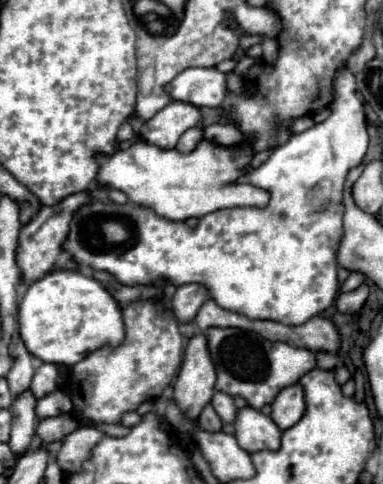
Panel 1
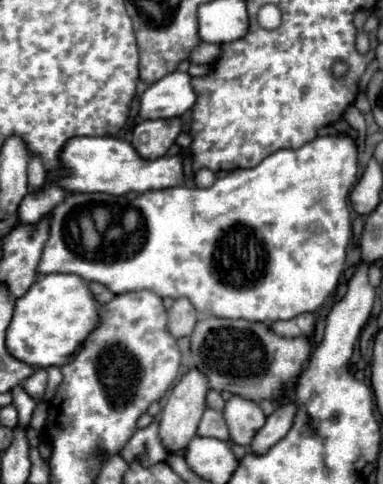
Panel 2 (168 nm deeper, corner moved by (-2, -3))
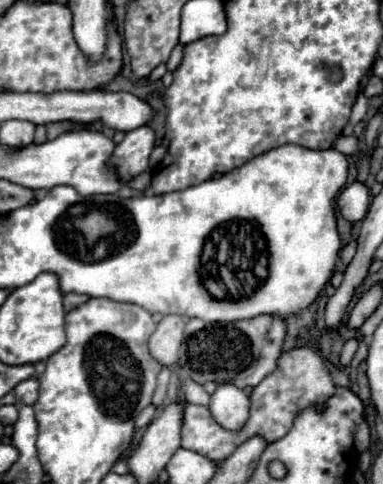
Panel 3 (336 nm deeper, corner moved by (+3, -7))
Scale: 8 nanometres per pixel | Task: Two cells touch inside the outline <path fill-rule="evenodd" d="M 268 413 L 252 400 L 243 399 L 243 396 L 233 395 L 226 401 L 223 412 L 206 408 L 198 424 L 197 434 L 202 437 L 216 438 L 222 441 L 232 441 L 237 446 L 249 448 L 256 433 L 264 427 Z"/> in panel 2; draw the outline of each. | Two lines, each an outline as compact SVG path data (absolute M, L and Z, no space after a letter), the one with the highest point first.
M233 395L223 409L229 429L229 440L237 446L249 448L256 433L264 427L268 413L252 400Z
M206 408L198 424L197 434L202 437L216 438L229 442L229 429L223 412Z

